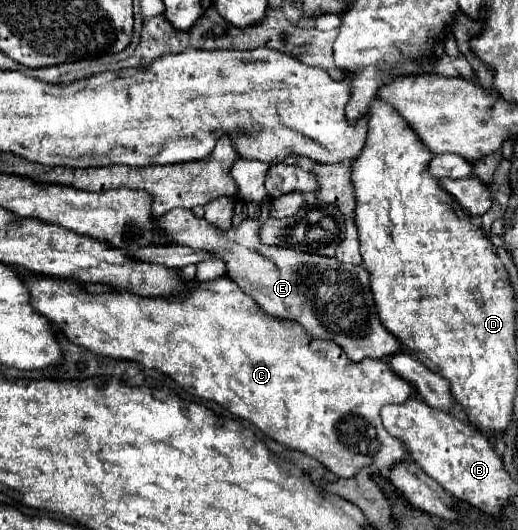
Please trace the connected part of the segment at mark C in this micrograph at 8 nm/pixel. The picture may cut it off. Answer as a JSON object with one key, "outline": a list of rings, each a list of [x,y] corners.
{"outline":[[[29,274],[25,284],[33,296],[33,308],[55,322],[71,342],[97,354],[133,360],[171,376],[179,386],[187,388],[189,394],[225,406],[235,416],[255,424],[275,442],[317,458],[341,478],[351,478],[369,464],[391,468],[409,454],[405,444],[383,428],[379,410],[385,404],[401,404],[413,398],[413,384],[397,376],[385,360],[365,358],[353,362],[335,342],[315,340],[297,322],[277,320],[265,314],[265,310],[227,276],[193,284],[185,298],[141,298],[131,292],[87,294],[73,280],[37,274]]]}

